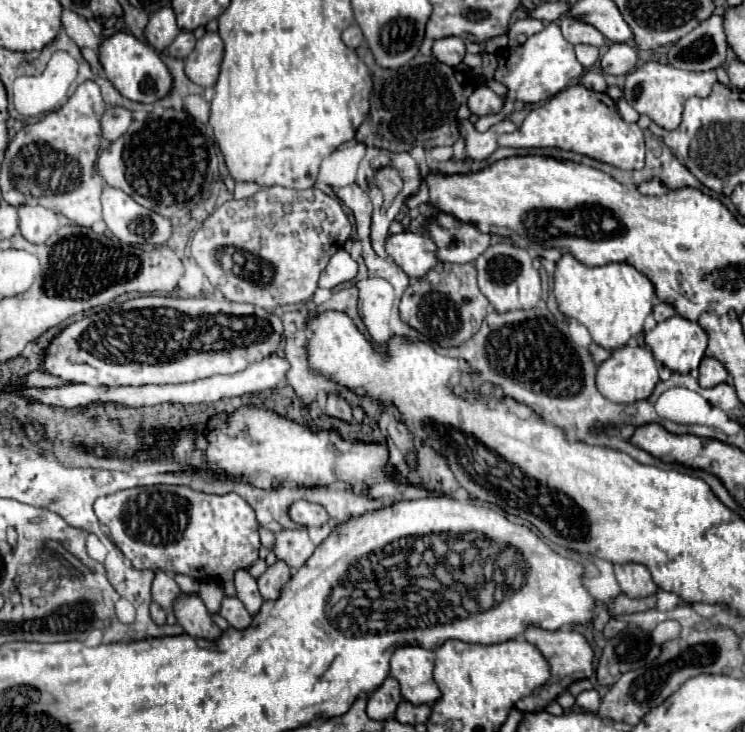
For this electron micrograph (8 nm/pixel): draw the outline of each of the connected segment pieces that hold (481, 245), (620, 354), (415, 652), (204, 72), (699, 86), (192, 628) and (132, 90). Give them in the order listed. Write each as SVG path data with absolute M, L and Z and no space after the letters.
M439 213L433 221L427 221L425 229L439 247L439 261L469 263L491 245L491 235L481 233L473 223L459 221L447 213Z
M621 347L611 351L611 355L597 367L597 387L599 393L613 403L635 403L647 399L653 387L659 383L659 363L653 359L647 347Z
M397 647L391 655L391 671L401 685L401 695L413 705L435 703L441 693L433 681L435 653L423 647Z
M205 33L197 41L191 55L185 59L185 75L201 87L213 87L219 77L221 61L223 61L221 37L217 33Z
M649 61L645 65L641 65L639 69L631 71L625 77L625 91L623 97L627 99L627 103L639 113L639 115L647 115L653 123L657 123L659 127L673 131L675 127L679 127L681 123L681 115L683 115L683 107L685 101L689 97L707 97L711 93L713 83L717 81L715 71L707 71L707 73L691 73L691 71L681 71L675 69L671 65L665 63L655 63Z
M181 593L175 603L173 611L177 617L177 623L183 627L183 631L191 637L201 637L201 639L217 639L223 631L213 623L211 613L207 611L205 603L199 599L199 595L189 595Z
M115 33L113 37L105 39L101 45L101 65L105 77L117 87L117 91L139 103L155 103L171 93L171 73L163 59L155 53L153 47L141 43L131 33Z

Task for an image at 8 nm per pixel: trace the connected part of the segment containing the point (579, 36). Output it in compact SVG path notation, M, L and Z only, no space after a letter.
M561 17L559 27L563 31L563 37L573 45L577 45L577 43L585 43L585 45L593 45L593 47L605 45L605 37L593 25L581 23L573 17Z

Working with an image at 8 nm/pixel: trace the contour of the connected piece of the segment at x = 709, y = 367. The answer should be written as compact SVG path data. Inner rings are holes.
M703 357L701 367L699 367L699 385L701 387L715 387L727 381L727 377L729 377L727 369L715 357Z

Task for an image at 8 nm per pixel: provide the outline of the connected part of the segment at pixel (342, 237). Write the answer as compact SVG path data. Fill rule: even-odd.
M273 185L263 187L253 197L231 199L217 207L195 231L191 239L191 255L211 285L227 299L273 309L279 305L307 303L317 289L319 273L325 269L329 257L343 247L349 235L351 223L335 197L325 195L317 187L297 191Z

